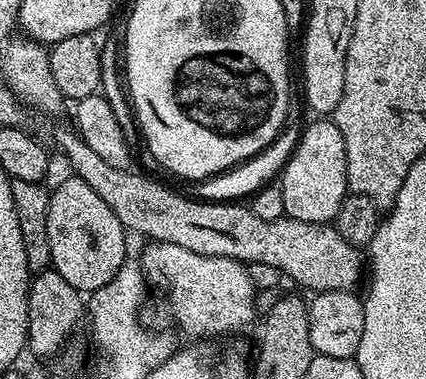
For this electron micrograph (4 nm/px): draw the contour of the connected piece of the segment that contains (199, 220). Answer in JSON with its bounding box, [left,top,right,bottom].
[56,129,366,292]

